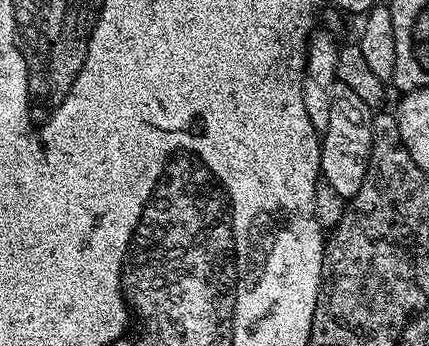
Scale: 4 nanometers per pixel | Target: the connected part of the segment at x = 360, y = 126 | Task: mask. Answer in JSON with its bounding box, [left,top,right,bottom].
[320,87,372,202]

